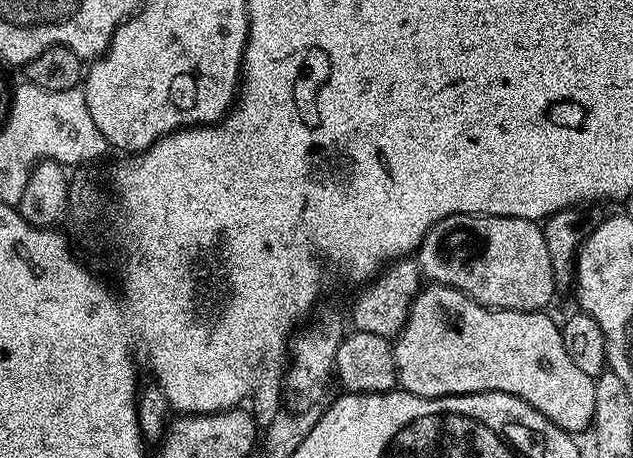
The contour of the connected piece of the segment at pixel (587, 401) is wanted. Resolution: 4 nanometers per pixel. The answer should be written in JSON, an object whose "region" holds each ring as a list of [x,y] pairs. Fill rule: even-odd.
{"region":[[[435,283],[425,284],[414,299],[414,303],[410,307],[410,315],[404,324],[404,329],[400,333],[400,336],[395,338],[392,347],[394,359],[396,360],[396,380],[399,388],[405,393],[413,393],[419,397],[457,397],[458,395],[466,395],[467,393],[509,393],[515,397],[521,397],[526,403],[530,403],[530,407],[542,411],[542,415],[546,415],[546,419],[550,419],[566,432],[573,435],[580,435],[580,432],[587,425],[589,428],[596,420],[596,412],[594,411],[596,378],[586,375],[570,359],[570,354],[566,351],[566,343],[563,342],[561,326],[559,324],[555,325],[547,317],[548,315],[544,311],[527,313],[526,311],[510,311],[509,309],[488,309],[484,305],[479,305],[474,299],[470,299],[470,295],[466,295],[460,289],[455,289],[449,285],[437,285]]]}

